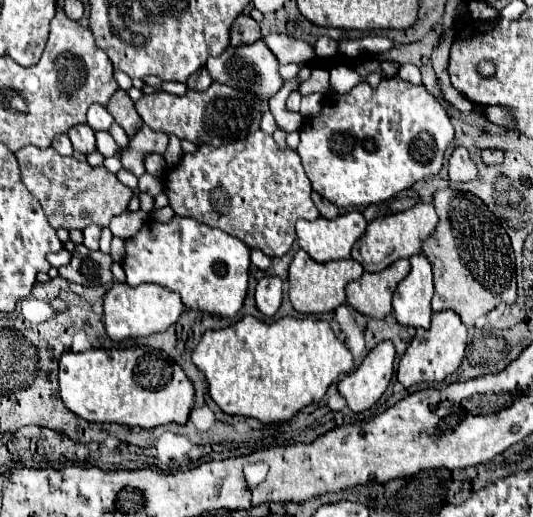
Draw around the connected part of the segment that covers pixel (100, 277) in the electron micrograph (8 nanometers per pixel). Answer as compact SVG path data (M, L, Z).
M77 245L69 265L59 267L59 277L69 283L79 283L85 287L109 287L113 285L113 275L109 271L111 257L101 251L89 251L85 245Z

